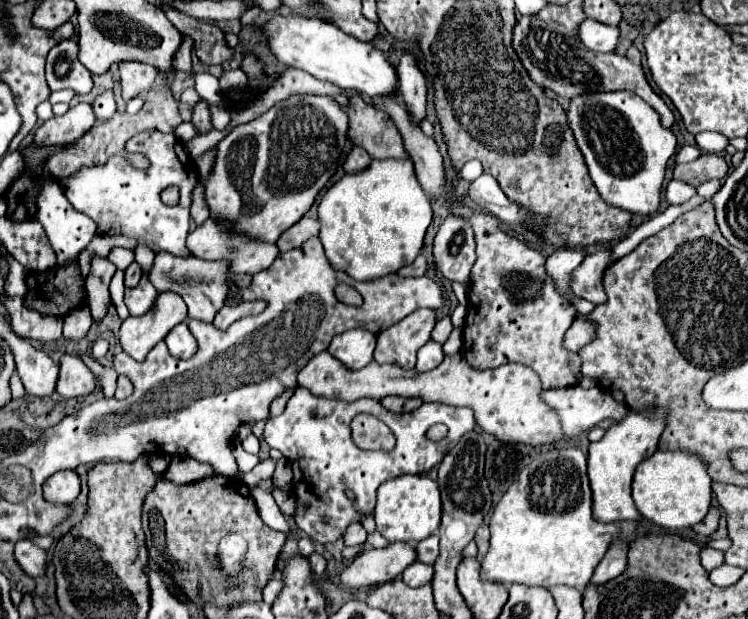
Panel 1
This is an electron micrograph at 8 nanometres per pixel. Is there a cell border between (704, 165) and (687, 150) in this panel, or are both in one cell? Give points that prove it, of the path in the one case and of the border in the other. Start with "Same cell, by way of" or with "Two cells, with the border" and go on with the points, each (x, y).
Two cells, with the border (676, 164), (691, 163), (692, 161), (695, 161), (696, 159), (698, 159), (698, 157), (700, 157), (701, 152)

